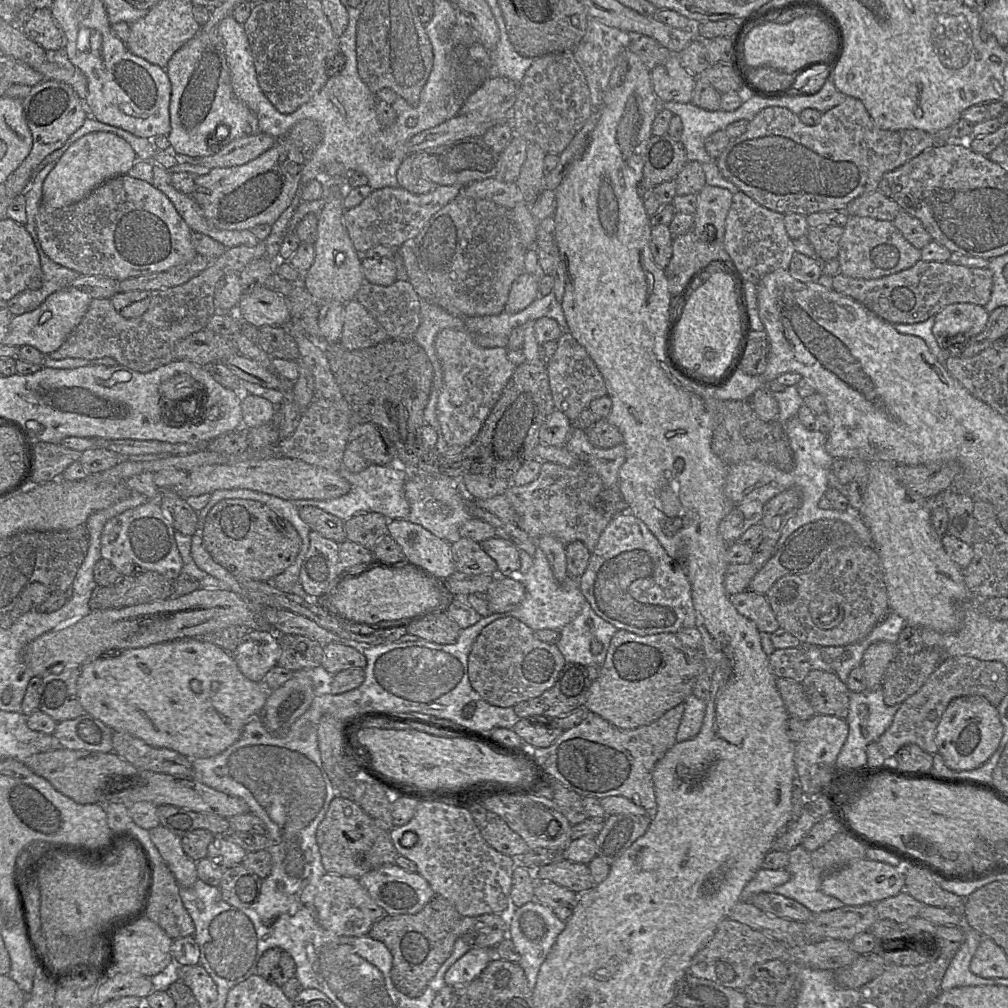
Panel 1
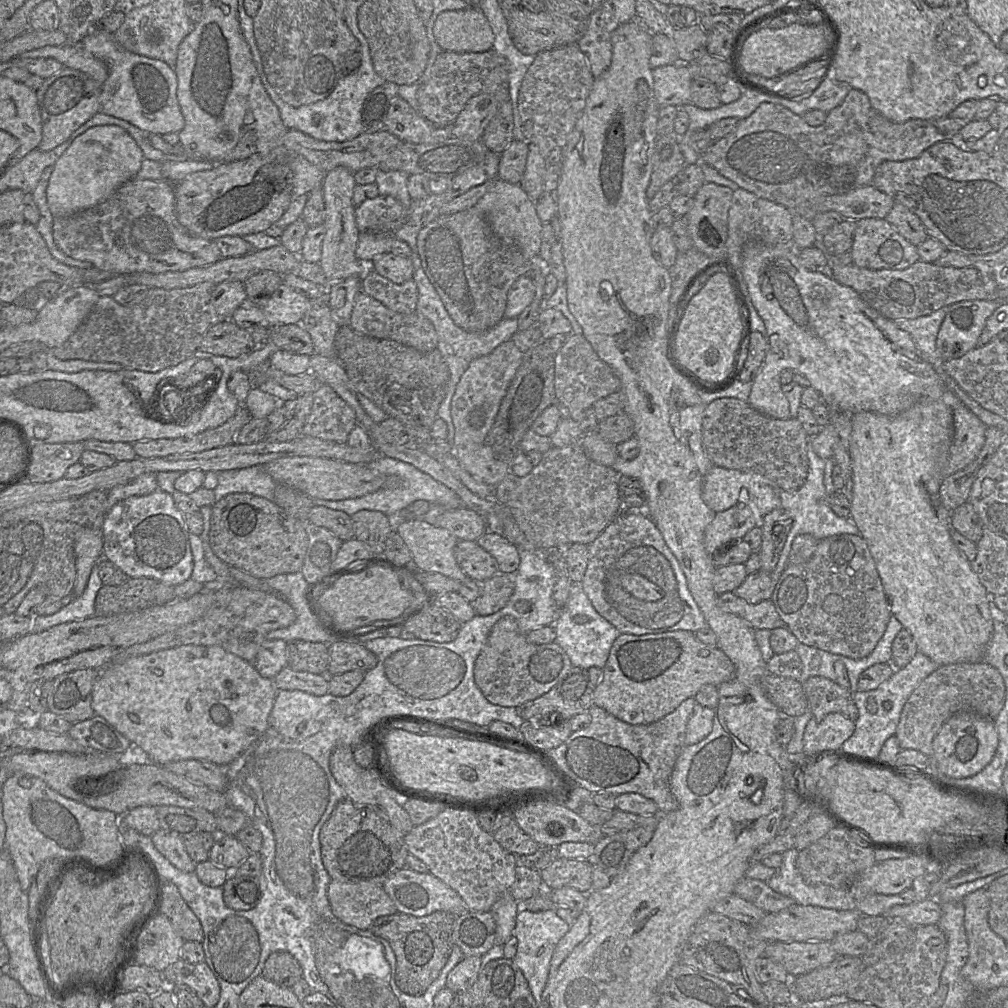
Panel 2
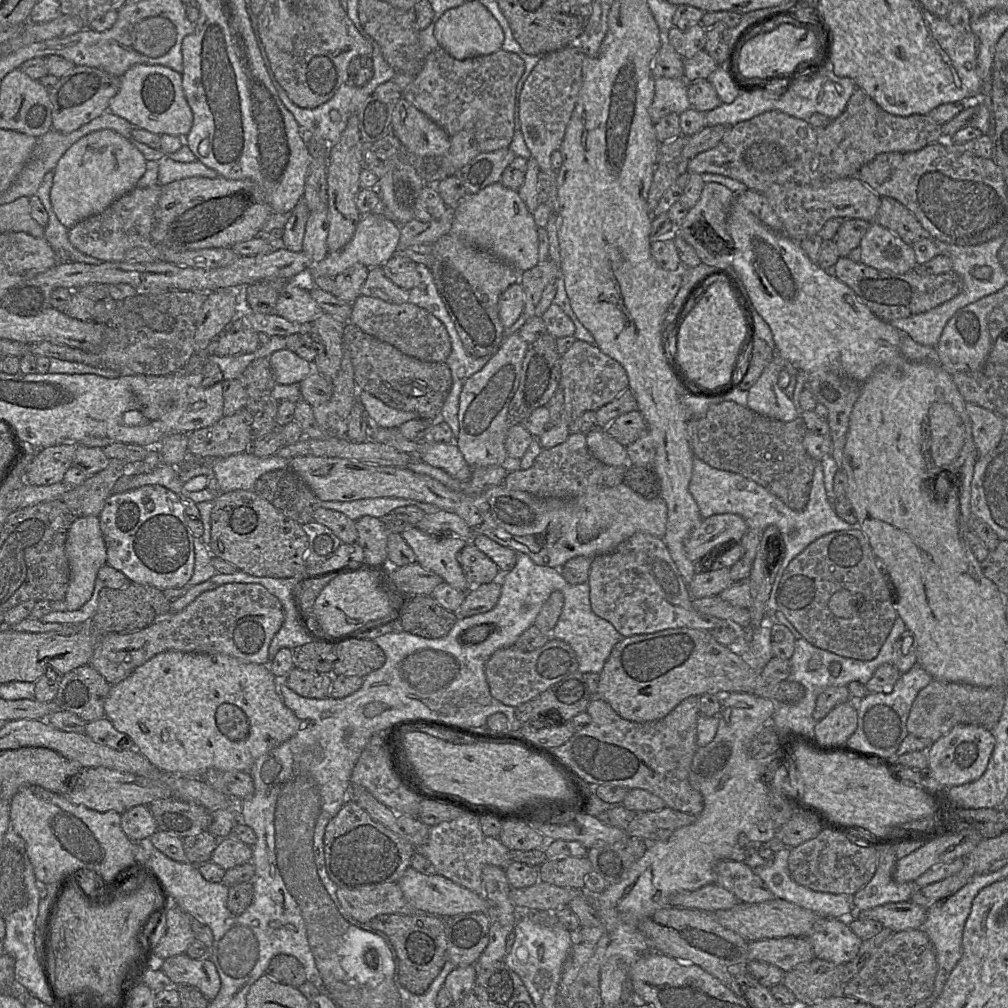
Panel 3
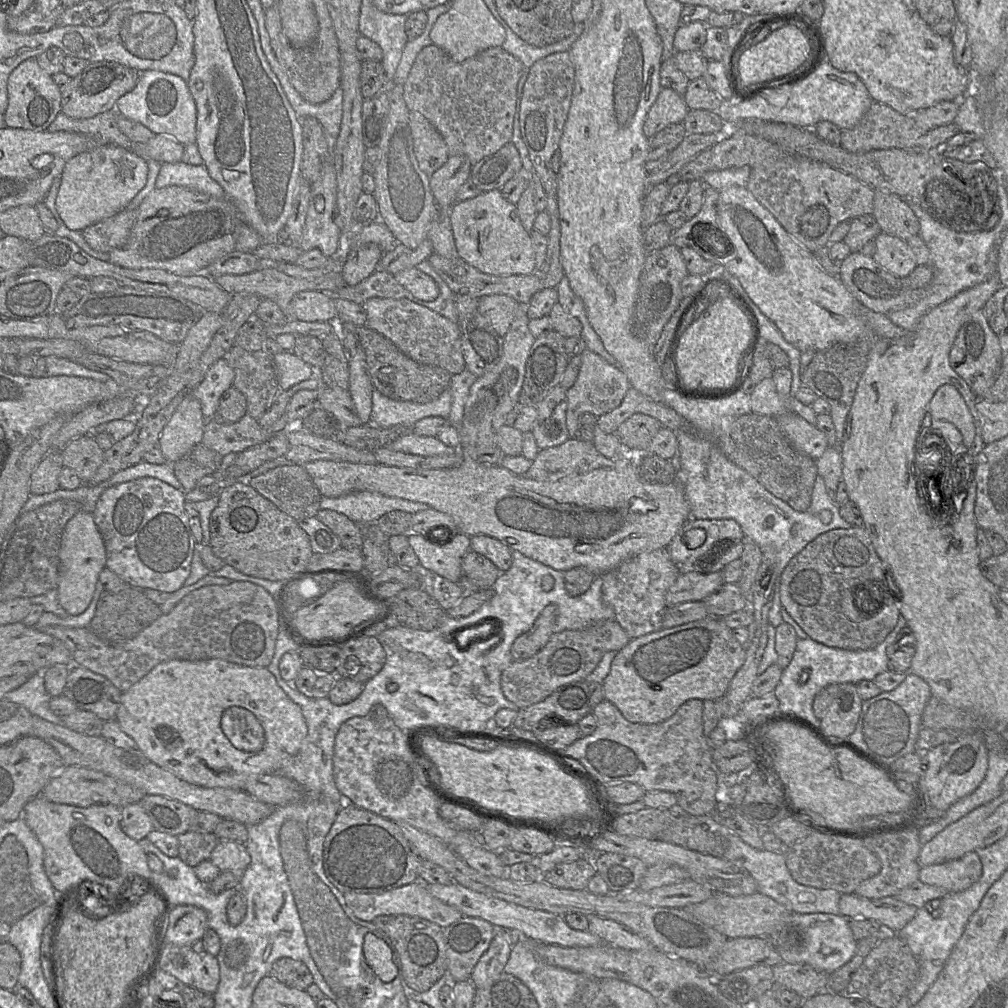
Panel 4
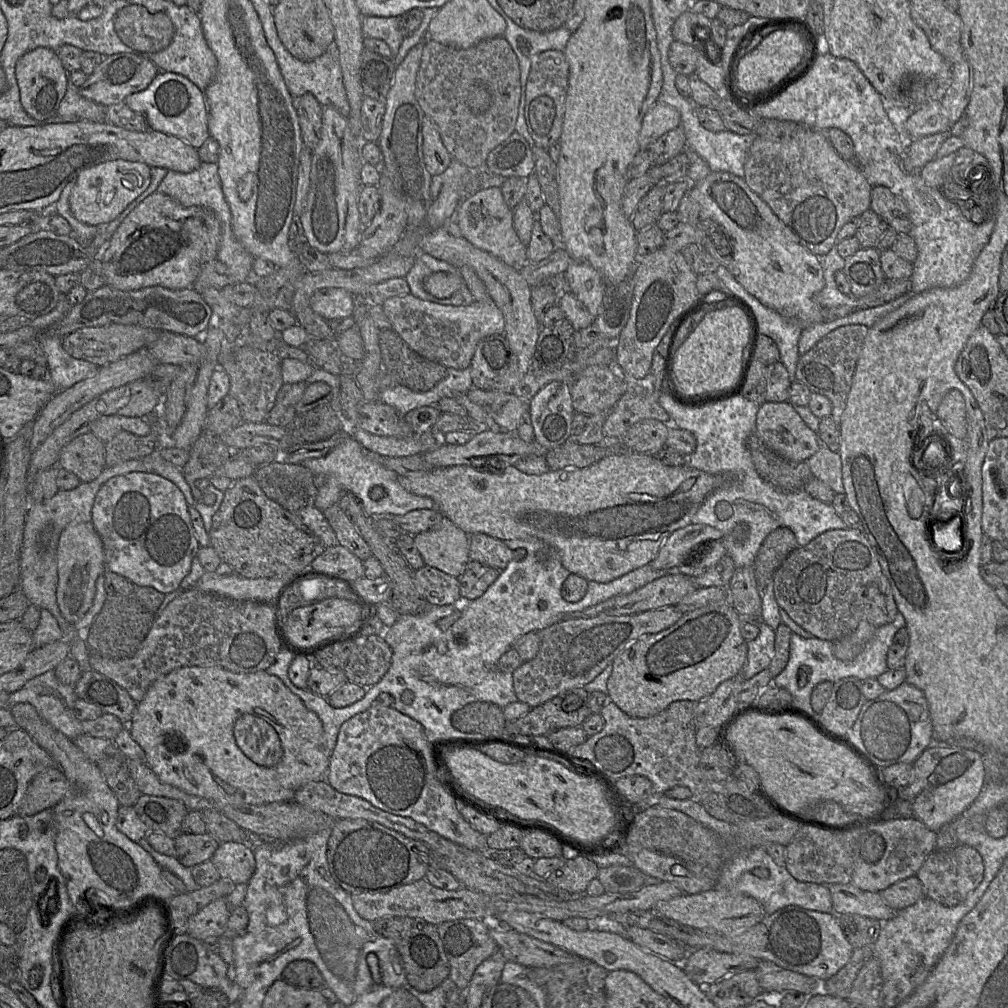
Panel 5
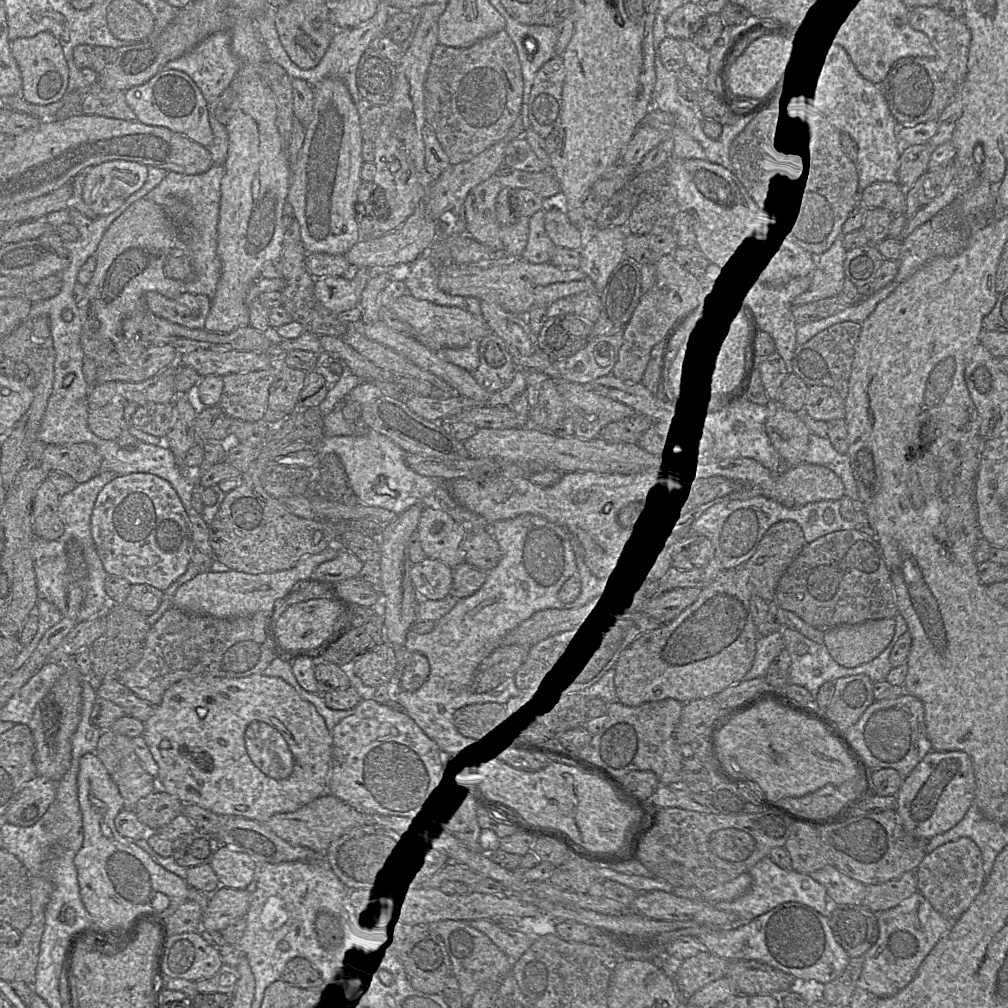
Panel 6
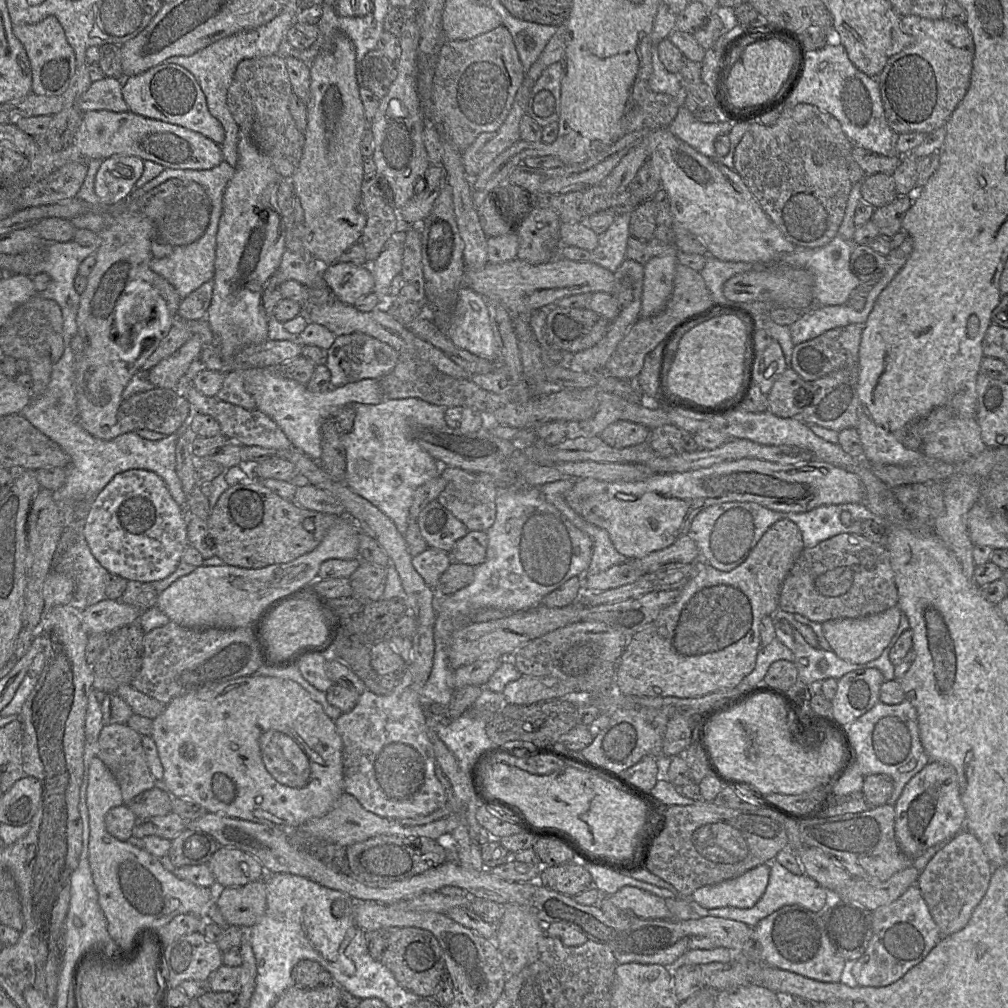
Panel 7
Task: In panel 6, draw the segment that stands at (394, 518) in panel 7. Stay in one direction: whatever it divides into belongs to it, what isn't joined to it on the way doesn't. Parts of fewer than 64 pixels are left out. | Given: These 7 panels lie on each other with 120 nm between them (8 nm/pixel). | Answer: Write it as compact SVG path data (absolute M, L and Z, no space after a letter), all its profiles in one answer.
M362 428L354 435L324 438L318 444L319 461L331 453L339 456L354 494L360 503L368 507L377 507L400 515L416 504L433 504L432 498L435 490L442 483L438 479L422 476L409 468L405 462L407 453L389 437L374 430Z

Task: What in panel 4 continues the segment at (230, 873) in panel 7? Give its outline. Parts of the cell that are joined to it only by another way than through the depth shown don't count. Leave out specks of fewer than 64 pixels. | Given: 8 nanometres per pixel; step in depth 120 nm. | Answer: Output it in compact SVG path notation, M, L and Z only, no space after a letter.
M219 840L209 860L220 871L243 873L250 864L251 857L244 844L235 841Z

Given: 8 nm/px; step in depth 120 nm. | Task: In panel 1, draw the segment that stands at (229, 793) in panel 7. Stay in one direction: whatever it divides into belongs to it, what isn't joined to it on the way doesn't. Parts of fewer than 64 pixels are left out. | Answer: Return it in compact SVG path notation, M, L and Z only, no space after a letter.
M198 638L109 652L80 668L77 696L86 713L112 731L127 733L147 745L166 748L189 759L216 756L235 743L247 722L259 715L270 692L263 681L255 683L247 679L232 654Z

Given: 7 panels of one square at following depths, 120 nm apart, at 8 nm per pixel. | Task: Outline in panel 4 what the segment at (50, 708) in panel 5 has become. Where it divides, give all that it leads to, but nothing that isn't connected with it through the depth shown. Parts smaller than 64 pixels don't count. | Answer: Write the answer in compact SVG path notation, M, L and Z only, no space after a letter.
M42 672L30 676L19 688L7 692L1 704L23 706L34 716L54 724L62 724L62 718L55 715L49 708L51 699L45 689Z

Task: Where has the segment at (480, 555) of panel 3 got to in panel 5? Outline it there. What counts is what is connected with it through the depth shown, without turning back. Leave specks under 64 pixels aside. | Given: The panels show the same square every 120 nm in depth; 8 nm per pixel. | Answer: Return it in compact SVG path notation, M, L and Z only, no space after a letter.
M470 560L458 577L462 601L480 597L498 578L500 571L478 561Z

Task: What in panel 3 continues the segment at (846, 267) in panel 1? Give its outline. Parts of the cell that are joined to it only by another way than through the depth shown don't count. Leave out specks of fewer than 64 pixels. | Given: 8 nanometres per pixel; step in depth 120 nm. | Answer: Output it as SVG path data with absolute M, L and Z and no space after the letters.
M876 222L871 223L859 247L860 262L879 271L905 274L917 265L912 246Z

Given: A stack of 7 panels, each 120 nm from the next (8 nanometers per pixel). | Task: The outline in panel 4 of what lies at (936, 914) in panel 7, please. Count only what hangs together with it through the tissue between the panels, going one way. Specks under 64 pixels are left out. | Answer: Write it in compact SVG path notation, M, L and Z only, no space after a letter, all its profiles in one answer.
M971 851L958 859L921 867L918 880L954 893L969 888L981 874L981 860L975 851Z

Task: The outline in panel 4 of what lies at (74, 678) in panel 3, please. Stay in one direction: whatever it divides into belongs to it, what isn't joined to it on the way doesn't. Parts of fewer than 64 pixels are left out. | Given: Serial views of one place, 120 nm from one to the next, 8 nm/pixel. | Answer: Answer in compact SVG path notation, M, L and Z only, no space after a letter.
M70 666L63 696L73 701L78 710L92 712L104 722L115 720L121 695L122 692L104 676L82 666Z

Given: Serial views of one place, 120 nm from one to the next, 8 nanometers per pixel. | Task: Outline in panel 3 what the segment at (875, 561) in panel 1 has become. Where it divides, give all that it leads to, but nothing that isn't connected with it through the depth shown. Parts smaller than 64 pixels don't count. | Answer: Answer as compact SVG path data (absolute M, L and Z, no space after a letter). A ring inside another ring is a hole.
M854 527L850 530L835 531L817 539L790 562L781 579L777 591L777 606L778 611L783 613L785 617L789 620L789 622L804 637L804 639L812 645L843 657L853 658L862 661L869 661L874 659L878 655L882 645L884 644L886 638L888 637L893 627L896 618L898 617L898 613L894 608L894 598L894 591L892 590L892 587L889 583L886 574L881 569L878 559L875 557L873 553L868 537L862 532L862 530L859 527ZM840 590L848 590L849 592L851 592L852 596L856 600L856 616L848 619L836 617L829 609L830 598L833 596L834 593Z

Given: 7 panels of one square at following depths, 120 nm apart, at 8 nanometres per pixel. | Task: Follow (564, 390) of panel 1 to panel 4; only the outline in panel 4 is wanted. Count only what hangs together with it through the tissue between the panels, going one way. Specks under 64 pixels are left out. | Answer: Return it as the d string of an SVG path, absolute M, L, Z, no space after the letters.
M585 348L579 353L581 365L574 384L567 390L566 425L570 438L581 436L579 417L590 413L597 418L618 407L630 387L629 380L619 366L609 364L602 357Z

